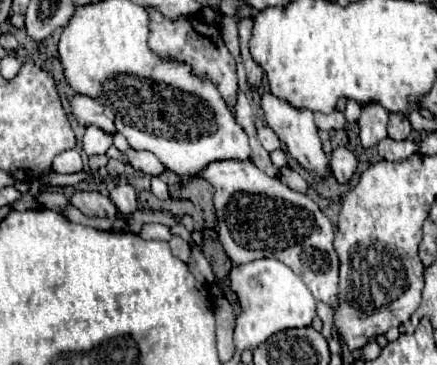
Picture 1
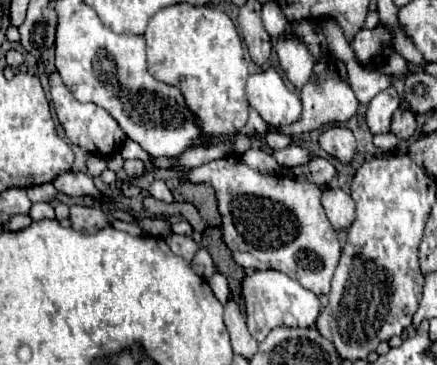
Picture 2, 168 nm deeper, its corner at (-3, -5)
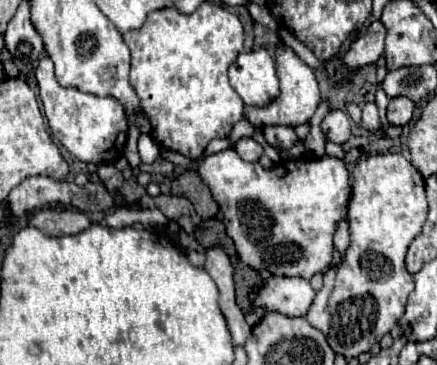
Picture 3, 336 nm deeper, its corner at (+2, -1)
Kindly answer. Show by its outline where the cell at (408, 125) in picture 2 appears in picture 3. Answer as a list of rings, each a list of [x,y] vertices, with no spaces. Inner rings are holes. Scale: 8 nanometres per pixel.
[[[391,98],[387,106],[387,120],[391,126],[405,126],[413,118],[415,104],[409,98]]]

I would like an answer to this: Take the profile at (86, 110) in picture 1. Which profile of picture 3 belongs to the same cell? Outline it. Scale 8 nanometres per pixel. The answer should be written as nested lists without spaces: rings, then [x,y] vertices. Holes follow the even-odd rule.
[[[49,56],[41,58],[37,70],[37,84],[39,94],[43,100],[45,116],[49,120],[49,128],[53,136],[79,160],[83,162],[115,162],[123,156],[125,142],[127,142],[127,118],[123,106],[113,98],[97,98],[93,94],[85,94],[79,90],[69,90],[59,86],[53,74],[53,62]]]

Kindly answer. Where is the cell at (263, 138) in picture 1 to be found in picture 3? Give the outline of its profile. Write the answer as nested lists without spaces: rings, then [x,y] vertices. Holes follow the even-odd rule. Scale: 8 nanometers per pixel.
[[[265,126],[263,134],[273,148],[291,148],[297,140],[297,134],[291,126]]]

